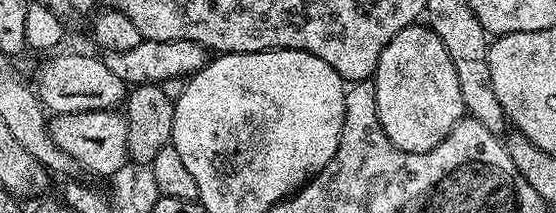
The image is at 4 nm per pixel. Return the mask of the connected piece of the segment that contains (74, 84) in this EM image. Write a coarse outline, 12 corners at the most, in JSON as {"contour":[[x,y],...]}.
{"contour":[[50,56],[36,94],[50,114],[116,110],[127,86],[100,56]]}

